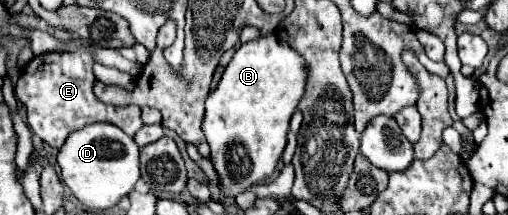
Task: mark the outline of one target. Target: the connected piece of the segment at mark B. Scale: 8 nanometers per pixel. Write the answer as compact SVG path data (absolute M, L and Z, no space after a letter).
M275 35L243 43L227 65L217 89L205 101L203 133L211 147L211 163L219 173L225 197L233 199L253 183L271 177L287 145L289 119L307 83L305 59Z

